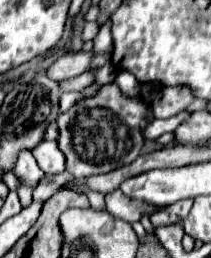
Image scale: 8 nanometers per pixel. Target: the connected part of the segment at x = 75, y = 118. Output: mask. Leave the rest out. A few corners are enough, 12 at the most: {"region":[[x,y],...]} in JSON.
{"region":[[115,83],[57,119],[79,179],[135,161],[149,103]]}

